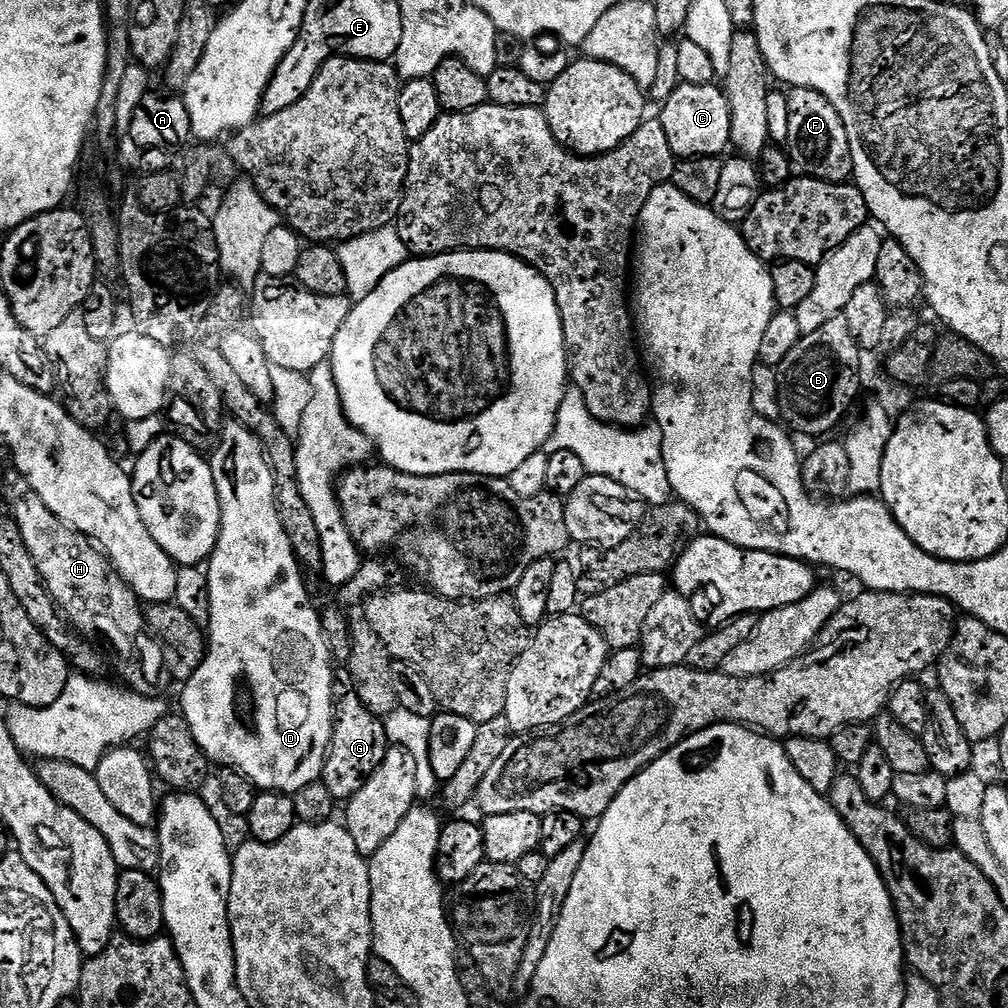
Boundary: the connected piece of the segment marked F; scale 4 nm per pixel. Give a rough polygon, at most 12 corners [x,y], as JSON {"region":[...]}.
{"region":[[792,88],[786,151],[803,175],[853,179],[850,138],[831,102]]}

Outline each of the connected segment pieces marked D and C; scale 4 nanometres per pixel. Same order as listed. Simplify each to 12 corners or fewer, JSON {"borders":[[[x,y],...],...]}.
{"borders":[[[258,438],[210,455],[220,533],[183,685],[209,761],[324,774],[332,660]],[[680,83],[659,109],[673,157],[723,157],[732,111],[719,83]]]}

